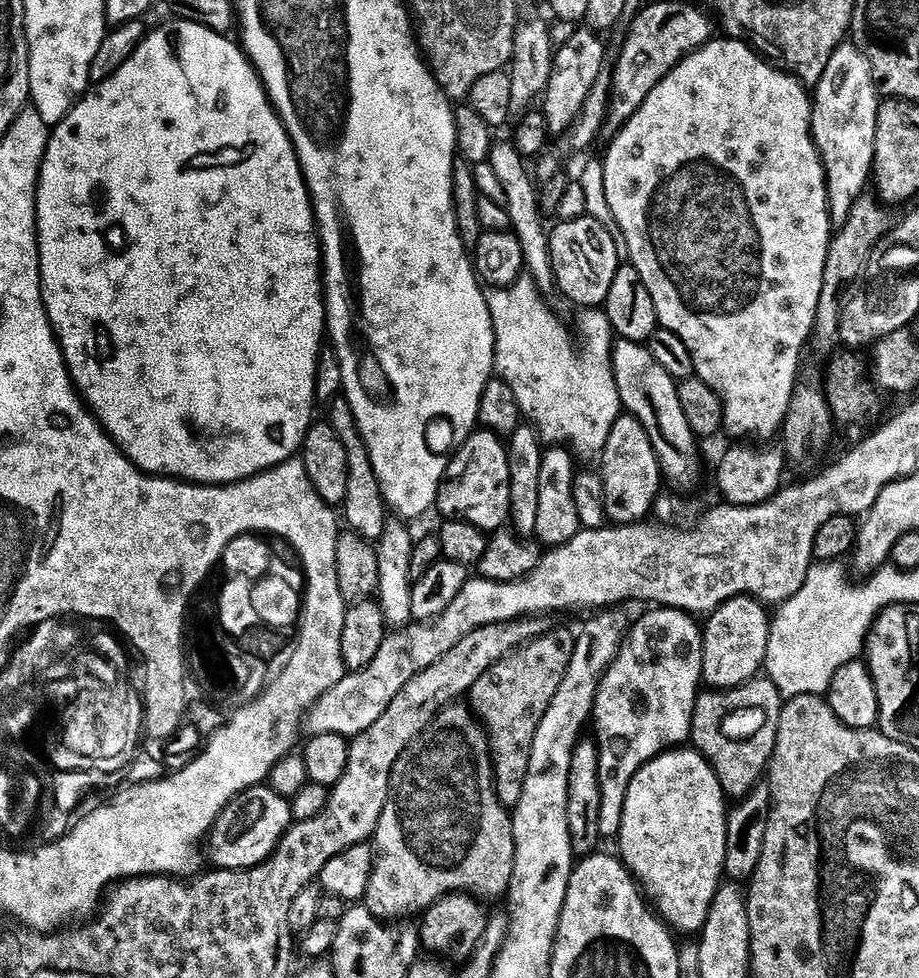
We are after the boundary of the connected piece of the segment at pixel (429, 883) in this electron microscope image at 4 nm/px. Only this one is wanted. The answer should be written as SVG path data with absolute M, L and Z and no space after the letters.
M488 804L488 812L484 812L484 832L480 832L480 844L476 844L476 856L468 856L464 868L456 868L456 872L432 872L431 866L426 866L420 857L409 855L408 864L397 870L396 884L389 886L388 896L377 898L375 911L384 918L416 918L449 893L469 893L476 898L500 896L512 884L512 871L518 863L516 845L509 809L503 804Z

